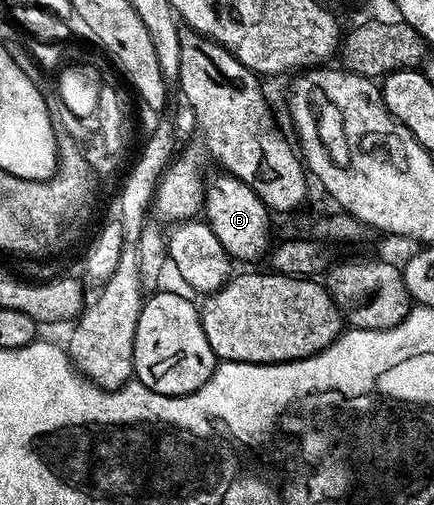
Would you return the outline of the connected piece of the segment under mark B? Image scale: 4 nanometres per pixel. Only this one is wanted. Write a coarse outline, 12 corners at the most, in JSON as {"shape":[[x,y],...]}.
{"shape":[[228,174],[210,179],[204,219],[234,261],[262,259],[270,209]]}

